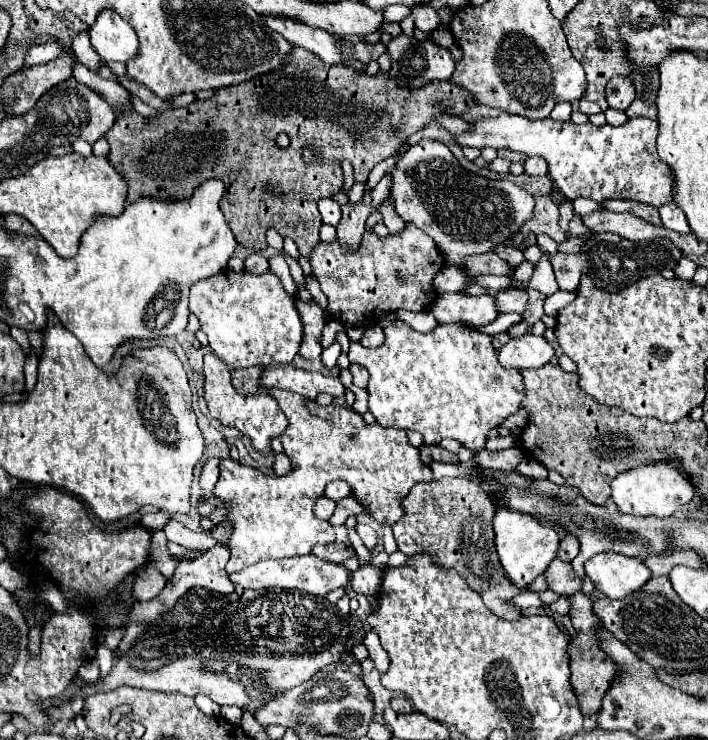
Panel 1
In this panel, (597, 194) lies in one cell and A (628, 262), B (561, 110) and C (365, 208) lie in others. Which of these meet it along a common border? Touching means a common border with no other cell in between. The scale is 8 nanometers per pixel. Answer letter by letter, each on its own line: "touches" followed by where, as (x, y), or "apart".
A: apart
B: touches (559, 120)
C: apart

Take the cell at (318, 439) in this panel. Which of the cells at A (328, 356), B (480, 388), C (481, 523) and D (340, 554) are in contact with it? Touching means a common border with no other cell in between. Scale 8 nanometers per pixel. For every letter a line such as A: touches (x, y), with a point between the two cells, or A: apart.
A: apart
B: touches (390, 427)
C: touches (406, 497)
D: touches (322, 543)

